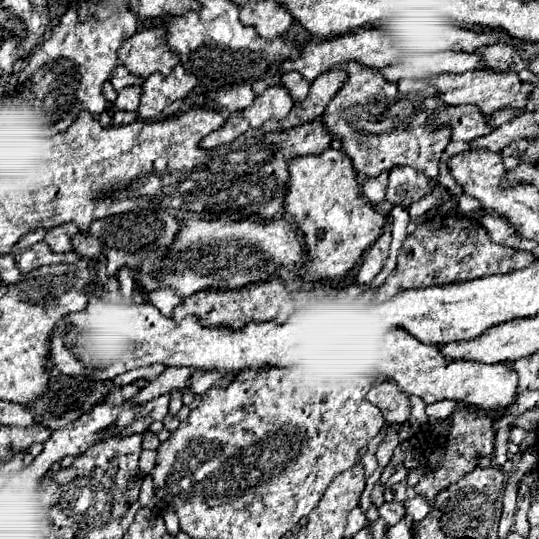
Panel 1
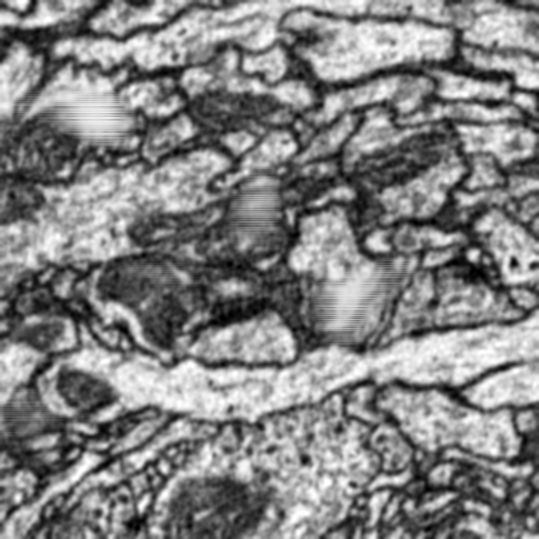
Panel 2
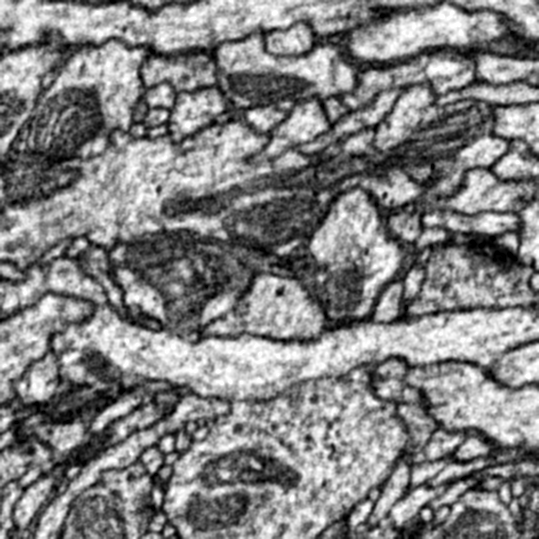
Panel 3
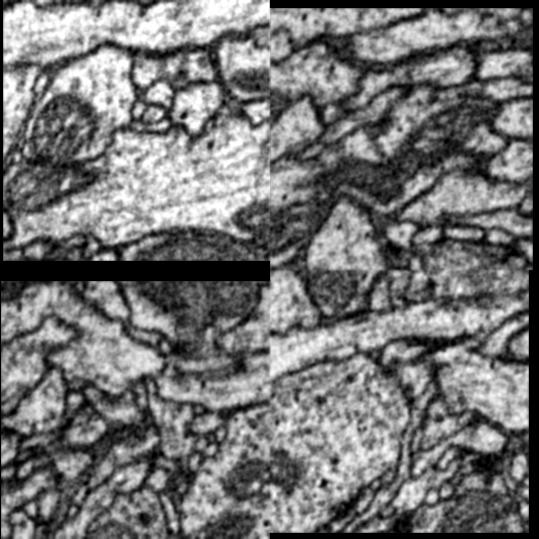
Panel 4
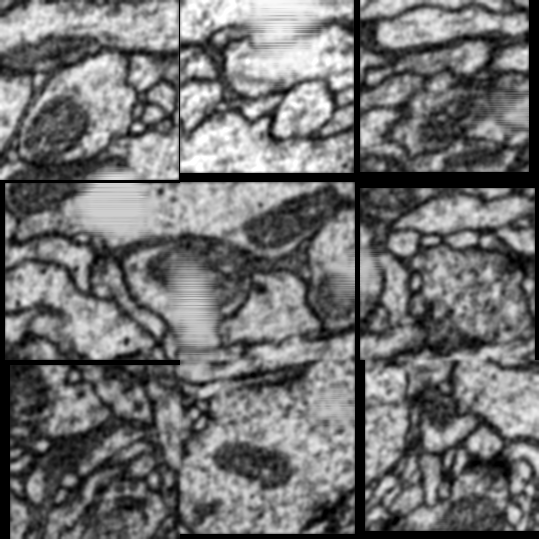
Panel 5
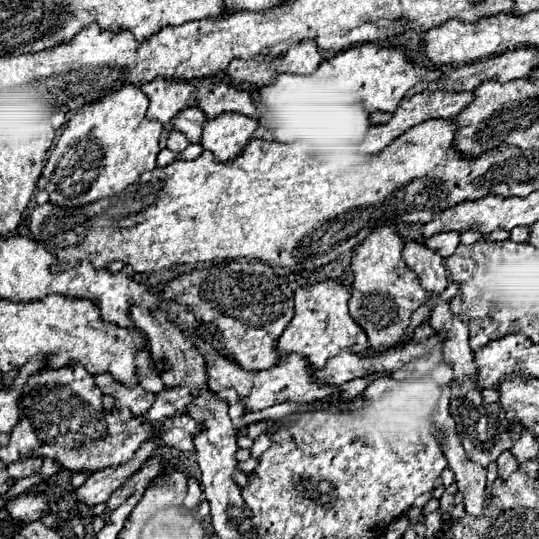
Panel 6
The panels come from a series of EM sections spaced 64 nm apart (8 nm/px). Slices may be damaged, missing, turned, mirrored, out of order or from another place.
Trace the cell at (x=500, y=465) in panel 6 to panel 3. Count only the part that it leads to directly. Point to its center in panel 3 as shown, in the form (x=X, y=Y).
(x=408, y=507)

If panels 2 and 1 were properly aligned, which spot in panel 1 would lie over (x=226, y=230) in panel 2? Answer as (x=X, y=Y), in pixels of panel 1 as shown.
(x=224, y=184)

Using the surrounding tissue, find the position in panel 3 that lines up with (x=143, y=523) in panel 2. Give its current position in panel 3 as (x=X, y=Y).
(x=162, y=499)

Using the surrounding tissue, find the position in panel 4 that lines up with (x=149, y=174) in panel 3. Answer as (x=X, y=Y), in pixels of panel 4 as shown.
(x=150, y=173)

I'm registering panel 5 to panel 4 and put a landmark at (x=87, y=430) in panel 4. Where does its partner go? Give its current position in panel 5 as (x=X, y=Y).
(x=86, y=413)

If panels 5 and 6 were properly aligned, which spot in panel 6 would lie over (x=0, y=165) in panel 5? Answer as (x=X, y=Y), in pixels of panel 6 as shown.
(x=31, y=202)

